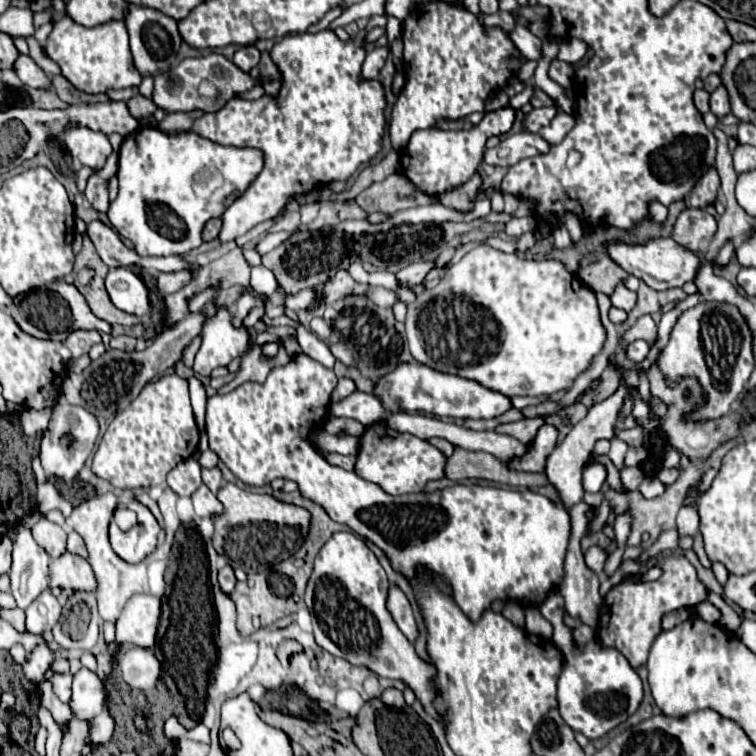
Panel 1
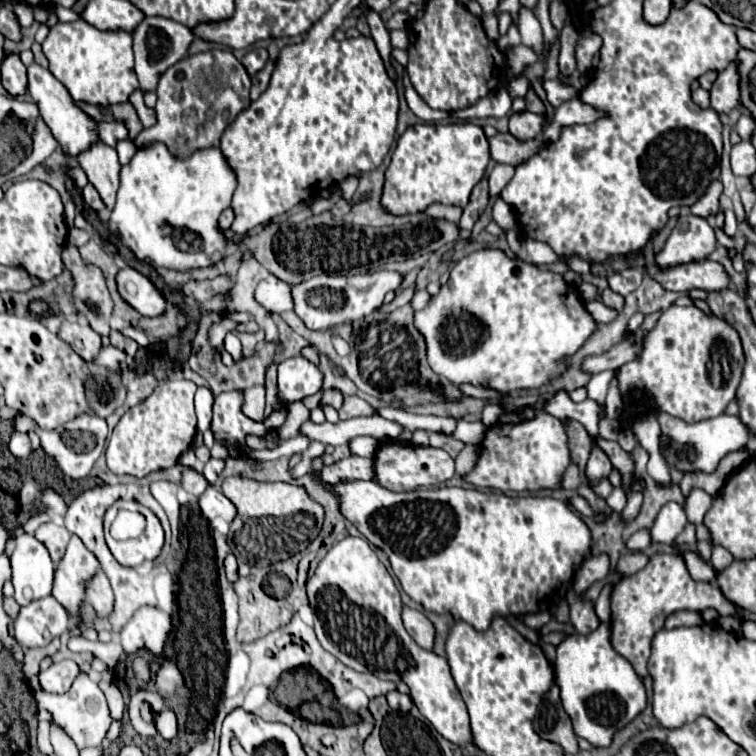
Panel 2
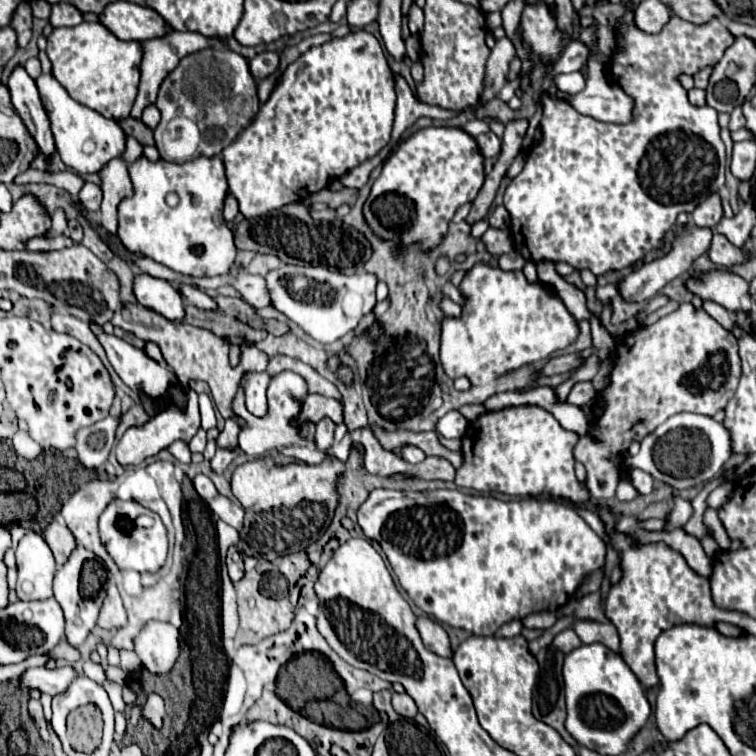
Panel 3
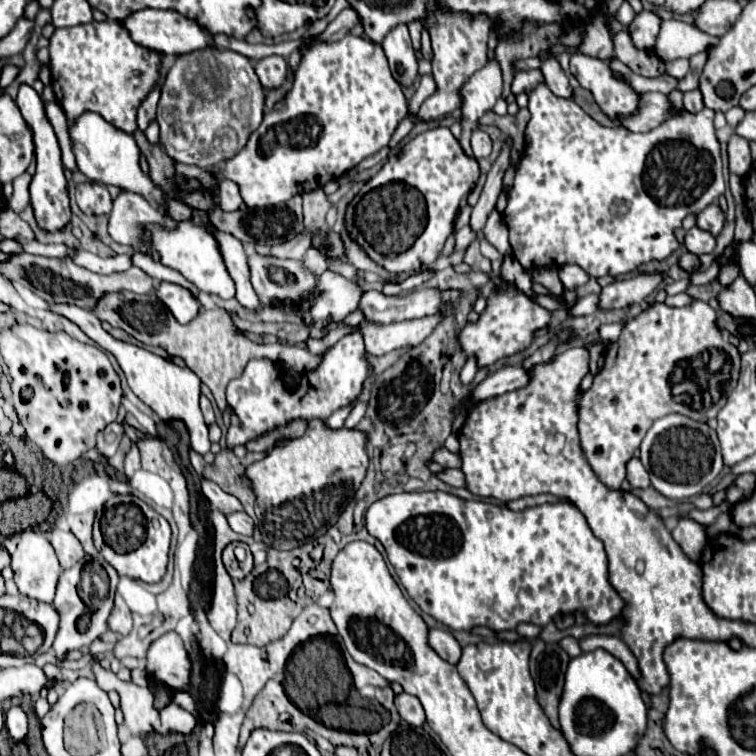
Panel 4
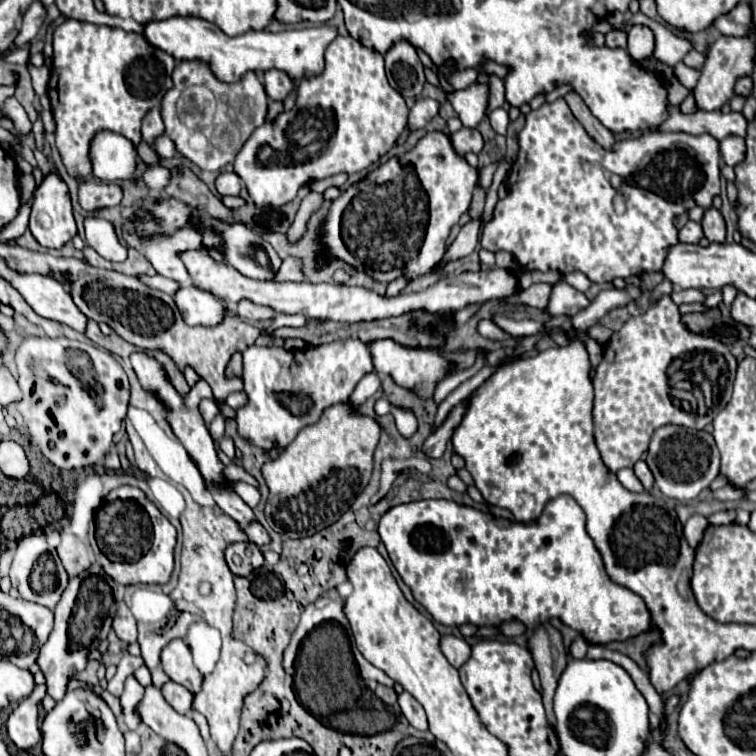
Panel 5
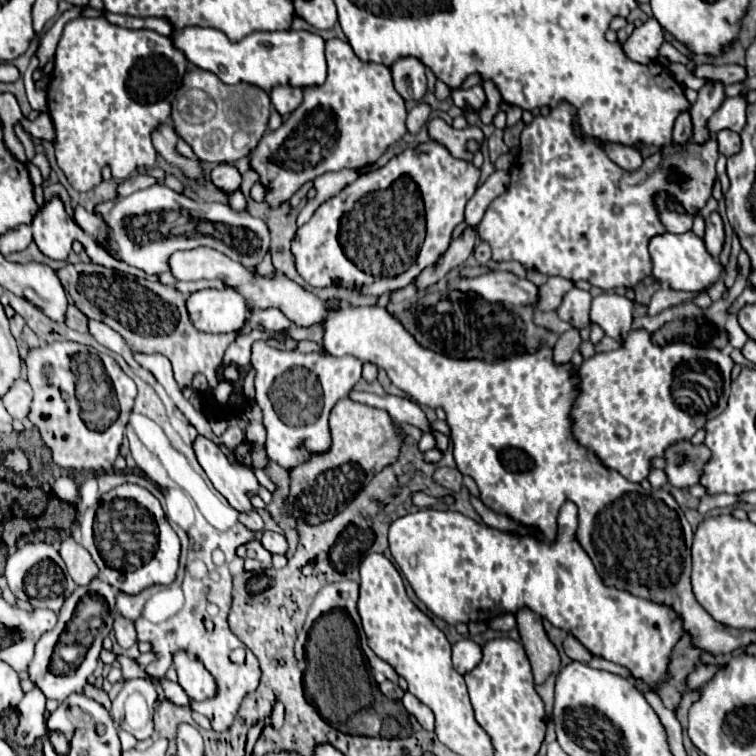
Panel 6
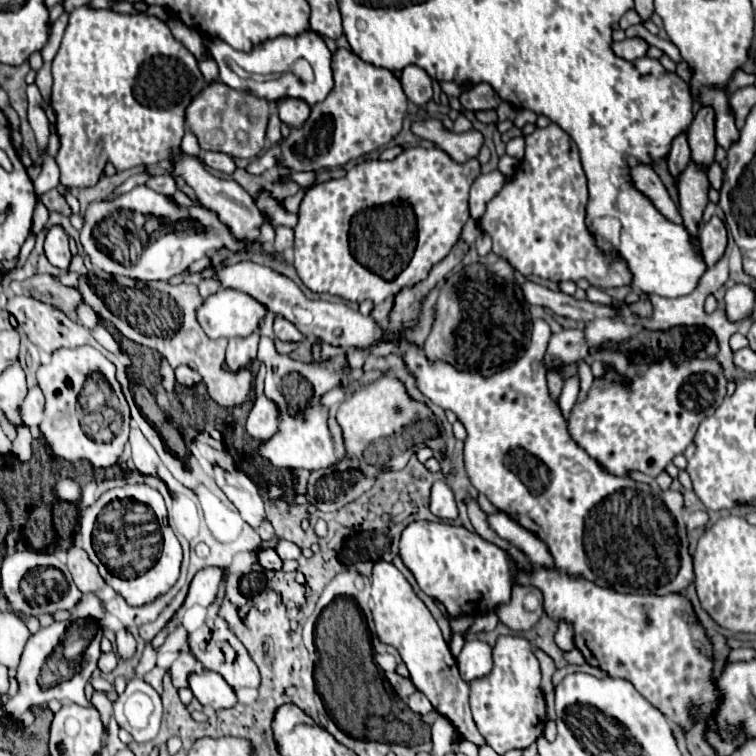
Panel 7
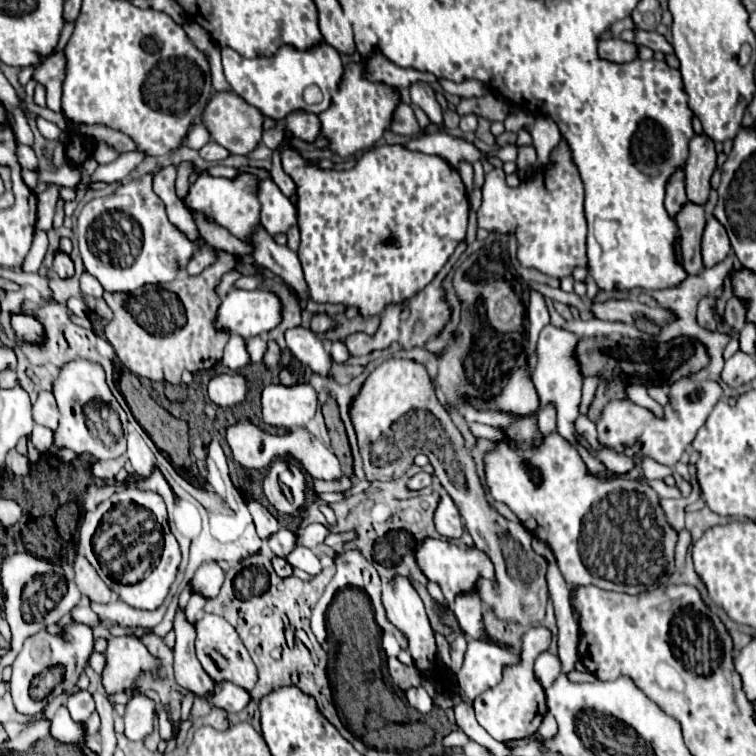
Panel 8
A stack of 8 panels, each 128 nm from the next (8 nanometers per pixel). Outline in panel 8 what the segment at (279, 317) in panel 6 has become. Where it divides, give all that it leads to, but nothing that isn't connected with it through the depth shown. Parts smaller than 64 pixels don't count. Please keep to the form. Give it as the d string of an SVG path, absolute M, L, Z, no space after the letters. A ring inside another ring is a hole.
M296 326L284 332L286 346L294 354L296 360L308 364L316 374L328 376L330 374L330 356L326 354L322 342L304 326Z

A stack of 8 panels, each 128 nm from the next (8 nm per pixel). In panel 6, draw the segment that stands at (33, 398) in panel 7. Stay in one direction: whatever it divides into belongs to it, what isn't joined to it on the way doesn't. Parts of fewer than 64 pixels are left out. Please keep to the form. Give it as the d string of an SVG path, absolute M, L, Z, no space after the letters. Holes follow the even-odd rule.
M18 378L18 380L14 380L12 388L2 396L2 404L12 418L18 418L24 422L26 414L30 410L30 398L32 398L30 384L26 380Z

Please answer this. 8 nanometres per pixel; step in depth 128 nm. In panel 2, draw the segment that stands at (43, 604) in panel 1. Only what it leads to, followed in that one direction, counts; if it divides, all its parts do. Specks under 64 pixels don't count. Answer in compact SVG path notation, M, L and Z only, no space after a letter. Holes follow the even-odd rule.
M46 596L24 606L14 620L12 636L26 648L38 648L62 636L68 630L68 614L64 606L54 598Z

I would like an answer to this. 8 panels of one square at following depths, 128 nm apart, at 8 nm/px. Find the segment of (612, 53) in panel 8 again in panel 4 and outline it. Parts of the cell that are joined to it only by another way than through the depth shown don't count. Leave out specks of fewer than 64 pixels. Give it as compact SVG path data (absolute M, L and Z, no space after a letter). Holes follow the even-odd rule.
M642 10L636 14L634 22L630 24L630 36L636 48L640 50L652 50L660 32L662 18L652 10Z

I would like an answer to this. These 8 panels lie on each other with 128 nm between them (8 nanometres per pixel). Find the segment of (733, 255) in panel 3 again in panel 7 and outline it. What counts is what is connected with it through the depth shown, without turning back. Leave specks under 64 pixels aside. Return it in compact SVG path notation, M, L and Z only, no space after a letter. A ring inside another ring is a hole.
M648 164L632 166L630 168L630 178L634 182L634 188L638 192L642 192L666 220L670 220L672 224L682 224L682 216L680 216L678 206L672 202L668 190L660 182L658 174Z

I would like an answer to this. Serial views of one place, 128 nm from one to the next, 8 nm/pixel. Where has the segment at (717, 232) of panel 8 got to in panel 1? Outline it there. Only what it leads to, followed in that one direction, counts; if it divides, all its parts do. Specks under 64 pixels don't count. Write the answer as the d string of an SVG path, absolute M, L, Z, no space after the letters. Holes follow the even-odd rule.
M710 166L710 168L704 172L704 176L694 184L694 188L692 188L690 196L688 196L690 206L694 206L694 208L704 208L704 206L708 206L708 204L714 204L718 188L720 188L720 178L718 178L718 174L716 174L716 168Z

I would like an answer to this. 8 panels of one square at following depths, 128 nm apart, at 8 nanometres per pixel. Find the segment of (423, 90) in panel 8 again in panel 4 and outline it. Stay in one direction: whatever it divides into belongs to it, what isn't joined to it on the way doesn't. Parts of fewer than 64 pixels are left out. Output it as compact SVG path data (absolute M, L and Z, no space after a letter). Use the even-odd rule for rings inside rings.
M398 24L396 28L392 28L382 40L382 48L390 62L392 76L400 84L410 86L412 80L418 78L418 64L416 64L414 48L410 44L410 34L406 24Z

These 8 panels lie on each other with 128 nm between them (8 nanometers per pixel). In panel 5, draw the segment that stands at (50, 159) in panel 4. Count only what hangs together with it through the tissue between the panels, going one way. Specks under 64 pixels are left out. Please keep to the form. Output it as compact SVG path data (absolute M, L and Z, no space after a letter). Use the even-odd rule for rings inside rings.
M56 172L42 176L34 192L30 230L46 248L62 248L76 234L68 186Z

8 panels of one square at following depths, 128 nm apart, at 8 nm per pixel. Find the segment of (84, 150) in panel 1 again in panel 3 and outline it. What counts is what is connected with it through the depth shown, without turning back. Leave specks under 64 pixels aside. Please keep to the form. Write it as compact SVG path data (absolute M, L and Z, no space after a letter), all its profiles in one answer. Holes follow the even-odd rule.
M112 158L106 162L100 172L100 188L104 194L102 200L102 220L100 224L110 232L116 234L118 230L118 202L130 194L130 176L128 176L128 164L122 162L122 158Z

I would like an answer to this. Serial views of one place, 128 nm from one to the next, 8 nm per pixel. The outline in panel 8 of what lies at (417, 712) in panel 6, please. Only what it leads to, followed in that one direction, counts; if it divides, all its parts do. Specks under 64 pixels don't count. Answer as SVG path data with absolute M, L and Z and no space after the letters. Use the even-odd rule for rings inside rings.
M410 688L406 692L406 698L408 698L410 706L416 708L418 712L422 712L422 714L428 714L432 710L434 700L432 700L432 696L424 688Z

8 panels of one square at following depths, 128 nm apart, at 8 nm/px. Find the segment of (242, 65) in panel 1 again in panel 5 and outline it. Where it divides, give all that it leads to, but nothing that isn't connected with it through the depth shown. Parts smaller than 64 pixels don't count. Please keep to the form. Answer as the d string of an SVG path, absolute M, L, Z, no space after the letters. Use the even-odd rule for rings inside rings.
M274 68L266 70L262 74L262 80L264 80L266 94L272 100L284 100L292 92L292 78L282 70L274 70Z

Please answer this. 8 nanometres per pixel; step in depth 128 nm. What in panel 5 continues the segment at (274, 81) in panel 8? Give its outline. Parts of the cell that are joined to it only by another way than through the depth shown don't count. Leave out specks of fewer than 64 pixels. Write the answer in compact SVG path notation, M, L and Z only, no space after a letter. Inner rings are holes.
M170 16L166 20L152 20L144 24L144 38L152 46L168 52L174 56L176 62L180 60L204 60L210 62L214 74L224 82L236 82L246 74L248 70L264 72L270 68L286 70L290 78L298 80L310 74L320 74L324 66L324 50L328 44L338 36L336 26L316 26L316 28L304 28L304 30L286 30L278 34L270 32L256 32L250 30L240 36L226 36L218 26L212 22L206 22L196 16Z

